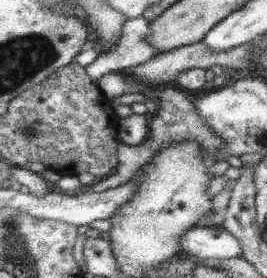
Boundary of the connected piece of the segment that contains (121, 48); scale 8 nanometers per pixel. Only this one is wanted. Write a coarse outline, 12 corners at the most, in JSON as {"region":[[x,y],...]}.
{"region":[[143,17],[127,19],[119,42],[85,67],[93,81],[157,56]]}

